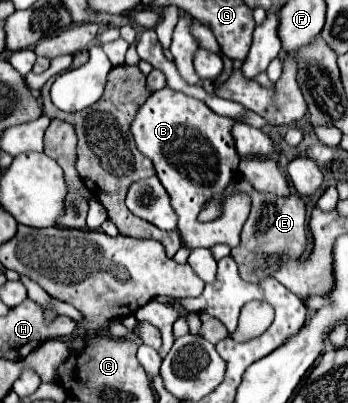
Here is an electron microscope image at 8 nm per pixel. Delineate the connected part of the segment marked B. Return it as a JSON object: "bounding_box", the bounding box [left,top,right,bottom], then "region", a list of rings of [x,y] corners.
{"bounding_box":[131,88,251,250],"region":[[[171,88],[151,94],[131,124],[137,148],[153,162],[157,178],[171,198],[171,206],[179,218],[177,230],[181,234],[183,246],[189,250],[213,248],[215,244],[239,244],[239,232],[251,208],[249,198],[227,198],[219,218],[211,222],[197,220],[207,200],[211,200],[215,194],[221,194],[235,176],[239,154],[231,134],[233,124],[235,122],[231,122],[231,118],[215,114],[205,102]]]}

